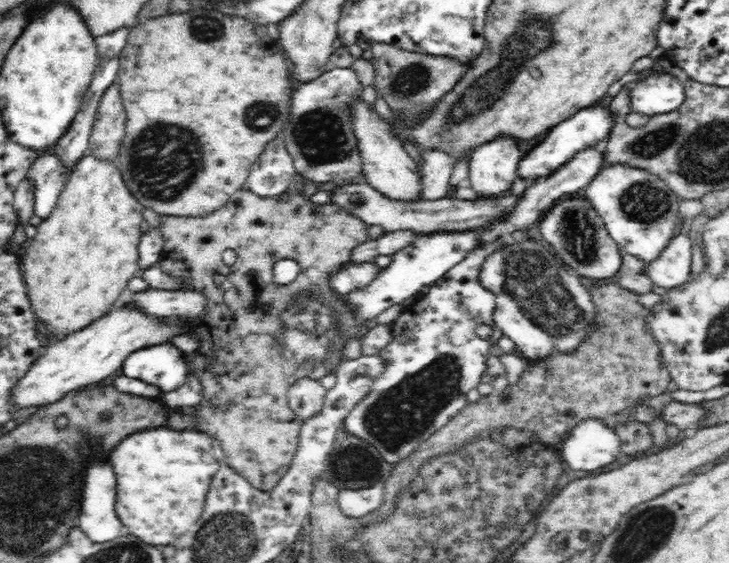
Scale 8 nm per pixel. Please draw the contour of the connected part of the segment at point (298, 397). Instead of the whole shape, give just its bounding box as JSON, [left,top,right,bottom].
[287,376,328,421]

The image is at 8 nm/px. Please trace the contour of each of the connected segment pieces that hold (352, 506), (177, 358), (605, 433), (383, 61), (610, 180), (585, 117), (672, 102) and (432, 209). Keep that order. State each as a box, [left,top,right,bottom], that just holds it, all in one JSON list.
[[338,484,386,519],[121,343,188,393],[559,418,623,472],[366,41,468,111],[586,165,681,263],[518,104,614,183],[629,70,686,117],[331,183,520,235]]

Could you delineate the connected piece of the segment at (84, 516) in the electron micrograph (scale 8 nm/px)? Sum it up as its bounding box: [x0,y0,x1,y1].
[78,462,122,542]

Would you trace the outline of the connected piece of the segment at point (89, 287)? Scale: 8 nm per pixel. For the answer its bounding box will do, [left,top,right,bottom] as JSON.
[19,152,144,338]

